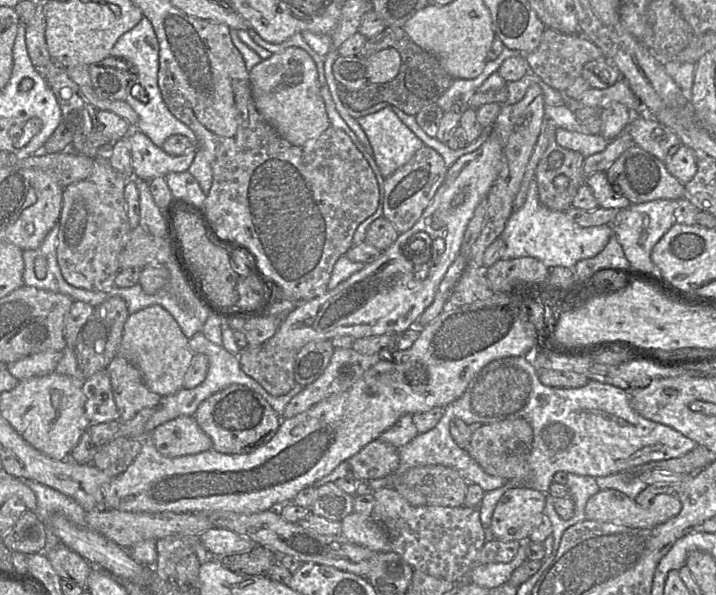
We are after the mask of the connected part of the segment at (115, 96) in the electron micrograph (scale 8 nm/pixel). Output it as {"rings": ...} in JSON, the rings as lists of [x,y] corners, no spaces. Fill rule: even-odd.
{"rings":[[[108,56],[89,65],[88,72],[95,93],[104,100],[126,101],[136,82],[134,66],[124,58]]]}

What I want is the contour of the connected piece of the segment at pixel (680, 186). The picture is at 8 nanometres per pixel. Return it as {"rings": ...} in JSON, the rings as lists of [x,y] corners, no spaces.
{"rings":[[[636,145],[622,153],[606,171],[606,175],[613,189],[625,196],[631,204],[683,198],[685,184],[669,173],[664,162]]]}

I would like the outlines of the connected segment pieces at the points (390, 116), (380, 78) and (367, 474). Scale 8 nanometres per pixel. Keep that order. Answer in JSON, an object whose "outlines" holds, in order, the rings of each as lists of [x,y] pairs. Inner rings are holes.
{"outlines":[[[[390,108],[357,119],[373,150],[373,157],[385,178],[405,165],[425,144]]],[[[394,48],[378,51],[368,57],[339,56],[333,64],[337,84],[355,91],[373,84],[390,82],[399,73],[401,57]]],[[[377,438],[348,461],[356,478],[374,480],[396,471],[399,466],[399,454],[396,447]]]]}

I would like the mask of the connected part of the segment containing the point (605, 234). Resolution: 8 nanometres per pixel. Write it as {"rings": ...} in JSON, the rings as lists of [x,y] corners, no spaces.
{"rings":[[[534,178],[529,184],[523,206],[513,211],[500,235],[504,243],[501,248],[501,259],[533,257],[543,262],[548,268],[556,266],[574,268],[578,261],[599,254],[612,234],[610,224],[583,228],[573,222],[566,212],[551,210],[542,205]]]}

